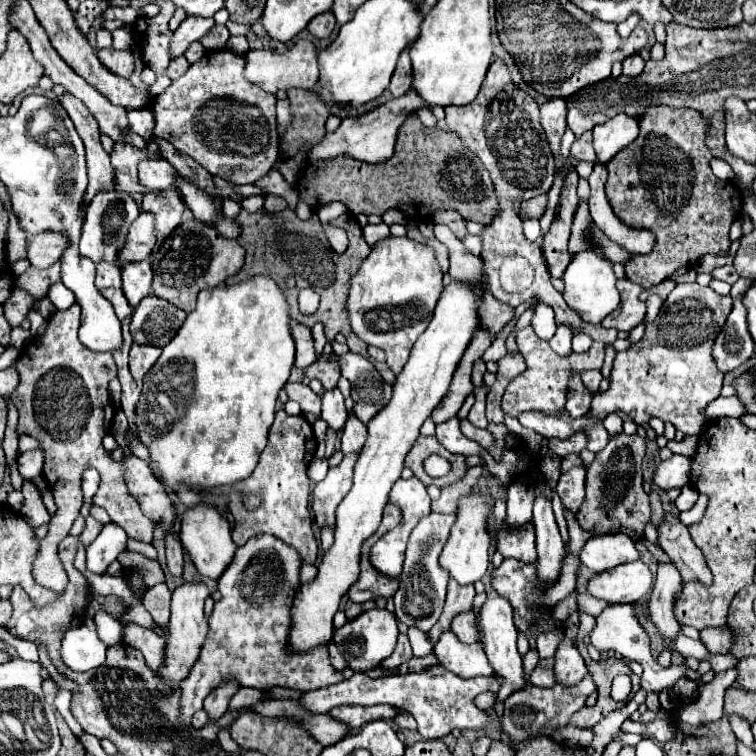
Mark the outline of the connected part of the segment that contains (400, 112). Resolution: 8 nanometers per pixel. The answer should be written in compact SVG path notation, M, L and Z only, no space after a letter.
M412 89L402 97L402 99L392 99L380 107L376 107L374 111L356 117L356 119L344 119L340 123L340 127L334 133L328 133L322 143L318 143L312 153L310 159L318 161L318 159L332 159L340 153L346 153L358 161L366 161L366 163L382 163L388 161L394 153L394 141L396 141L396 131L398 127L404 123L404 119L408 117L408 113L418 111L420 107L424 107L422 97L418 97Z

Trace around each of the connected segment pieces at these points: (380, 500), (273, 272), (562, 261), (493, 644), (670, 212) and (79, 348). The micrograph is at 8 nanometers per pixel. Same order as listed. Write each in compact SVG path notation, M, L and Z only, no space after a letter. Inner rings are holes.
M452 281L442 291L428 329L418 337L408 363L396 375L394 395L390 403L368 423L368 439L354 465L354 485L336 509L334 543L328 551L324 551L316 577L310 583L300 585L294 597L290 609L292 625L288 633L290 653L306 653L332 641L332 617L338 611L340 599L348 593L350 585L354 585L360 575L360 547L378 529L384 505L388 503L388 493L396 479L400 479L404 457L418 439L422 423L446 395L460 357L464 355L474 331L478 329L478 311L474 311L474 305L480 305L480 301L474 293L474 287L470 285Z
M264 209L258 211L258 213L240 211L236 221L242 227L242 235L240 235L238 243L246 249L246 261L244 261L244 267L240 269L240 273L230 277L226 281L226 285L240 283L248 277L266 275L266 277L278 281L278 285L282 289L286 289L284 277L294 275L296 277L296 289L292 289L292 291L286 289L286 301L290 305L290 319L296 319L298 323L302 323L306 327L312 327L314 323L322 323L326 339L334 341L334 337L336 337L336 333L340 333L340 325L342 325L340 321L334 321L334 319L342 315L342 319L346 321L346 313L342 313L342 301L346 297L346 285L350 285L350 273L354 273L354 269L358 269L358 265L370 253L370 245L364 241L362 227L358 225L356 217L350 215L350 213L344 213L334 221L336 225L346 229L346 233L350 237L350 247L342 255L338 255L328 245L326 235L322 231L322 223L320 223L316 213L308 221L302 221L290 209L286 209L282 213L276 213L276 215L266 213ZM304 287L310 287L320 295L320 307L310 317L304 317L304 315L298 313L296 297L298 297L298 291L304 289ZM328 317L330 317L330 321L328 321Z
M568 169L564 187L560 193L556 217L554 217L548 233L542 237L542 255L546 259L546 265L548 265L548 271L552 277L562 277L562 273L566 271L566 267L572 259L568 253L568 237L570 237L574 209L578 205L576 183L578 183L578 173L574 169Z
M494 597L488 599L482 609L480 609L480 627L482 627L482 639L484 639L484 651L488 657L490 667L494 669L494 675L502 677L502 687L498 691L498 700L504 701L508 699L512 693L520 691L526 687L524 681L524 669L522 669L522 657L516 649L516 637L518 637L518 629L514 625L512 619L512 607L506 599L502 597Z
M666 105L650 107L648 113L640 119L640 135L632 141L626 149L622 149L608 165L608 181L606 181L606 197L614 209L614 213L634 225L642 225L644 229L652 231L658 239L656 247L648 255L634 255L626 269L626 275L632 283L650 289L664 281L670 273L680 267L692 269L696 267L698 259L706 253L712 255L728 255L730 249L730 225L740 215L742 209L742 193L730 181L720 181L714 177L710 169L712 153L706 149L706 121L698 117L692 109L672 109Z
M74 303L66 311L56 311L48 319L48 327L42 337L34 337L26 343L16 363L20 383L12 393L10 401L18 409L18 435L36 437L44 451L44 477L56 499L56 517L48 523L48 535L40 541L36 559L34 559L34 581L46 589L62 591L66 587L66 571L58 561L58 543L70 533L74 519L84 503L80 477L82 471L94 467L100 477L100 489L92 497L92 503L106 509L112 523L120 525L128 537L152 543L154 523L142 513L138 501L130 497L124 481L122 461L112 461L110 453L102 447L102 437L110 431L114 419L114 405L110 401L108 383L116 377L116 363L110 353L96 353L84 347L78 339L80 325L80 305Z

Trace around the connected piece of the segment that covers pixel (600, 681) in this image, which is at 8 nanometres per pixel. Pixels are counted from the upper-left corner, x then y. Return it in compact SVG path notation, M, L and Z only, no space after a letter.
M576 638L575 641L580 655L584 657L584 663L586 663L586 667L588 667L588 671L592 673L592 679L594 679L594 683L596 683L598 699L604 699L604 697L606 697L608 703L610 703L610 707L614 709L616 703L610 699L610 685L612 685L612 679L614 679L618 673L628 673L628 675L632 677L632 683L640 683L640 677L634 675L634 673L626 667L624 661L618 661L618 659L614 659L614 657L604 659L604 661L594 661L594 659L590 659L583 639Z

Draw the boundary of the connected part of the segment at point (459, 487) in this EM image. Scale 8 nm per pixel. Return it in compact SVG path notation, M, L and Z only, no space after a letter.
M472 467L460 481L442 487L440 499L438 499L438 501L432 501L432 511L438 511L438 513L456 513L458 497L470 493L470 489L476 487L478 477L480 477L482 473L484 473L484 471L482 471L480 467Z

